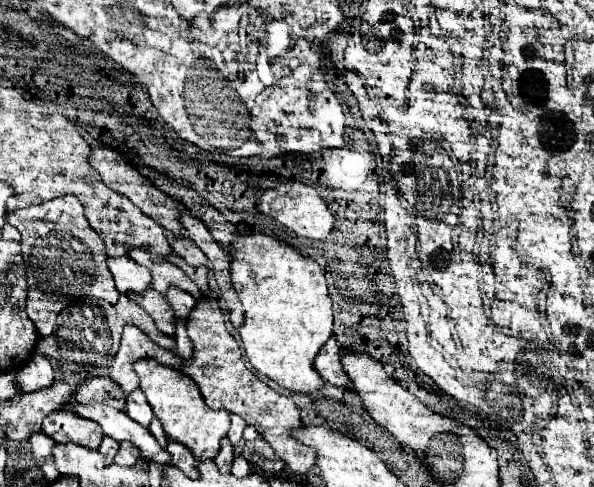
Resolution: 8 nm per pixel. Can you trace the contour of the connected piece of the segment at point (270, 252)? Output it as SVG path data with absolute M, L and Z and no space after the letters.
M238 234L232 240L230 258L230 280L244 306L244 322L240 326L240 340L244 344L250 364L266 378L278 382L286 390L294 392L316 392L324 388L322 376L314 370L312 362L326 340L332 336L332 302L322 268L308 254L278 242L266 234Z

